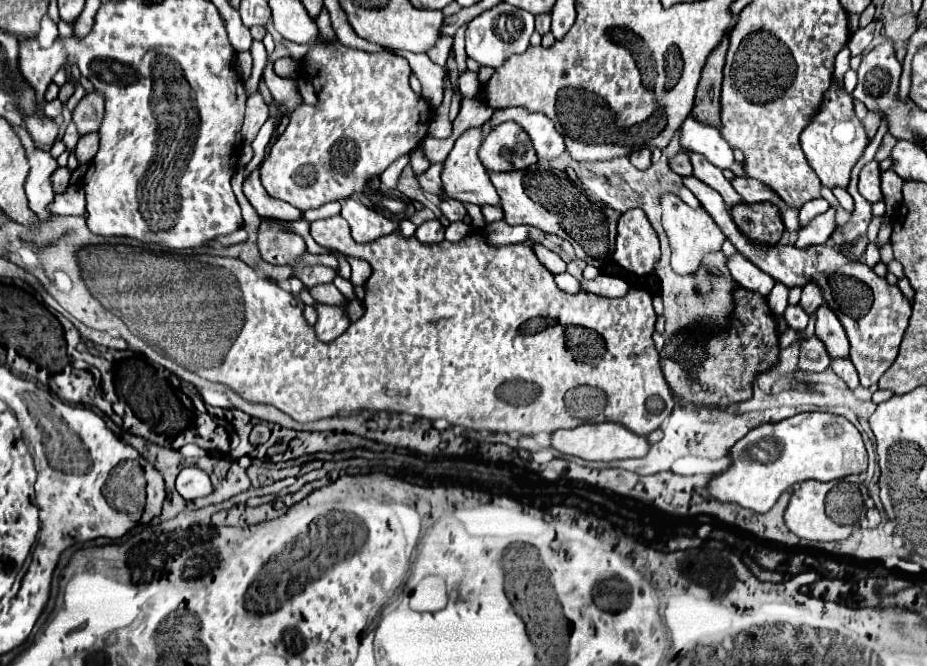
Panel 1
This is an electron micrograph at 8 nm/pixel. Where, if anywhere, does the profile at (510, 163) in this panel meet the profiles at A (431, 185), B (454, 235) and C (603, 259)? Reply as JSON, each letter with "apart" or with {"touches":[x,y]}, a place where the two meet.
{"A":"apart","B":"apart","C":{"touches":[509,171]}}

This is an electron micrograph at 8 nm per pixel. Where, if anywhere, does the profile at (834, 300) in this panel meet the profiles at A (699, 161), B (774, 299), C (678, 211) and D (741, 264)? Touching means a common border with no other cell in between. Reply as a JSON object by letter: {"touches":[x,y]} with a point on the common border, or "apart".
{"A":{"touches":[713,189]},"B":{"touches":[783,284]},"C":{"touches":[713,220]},"D":{"touches":[756,265]}}

